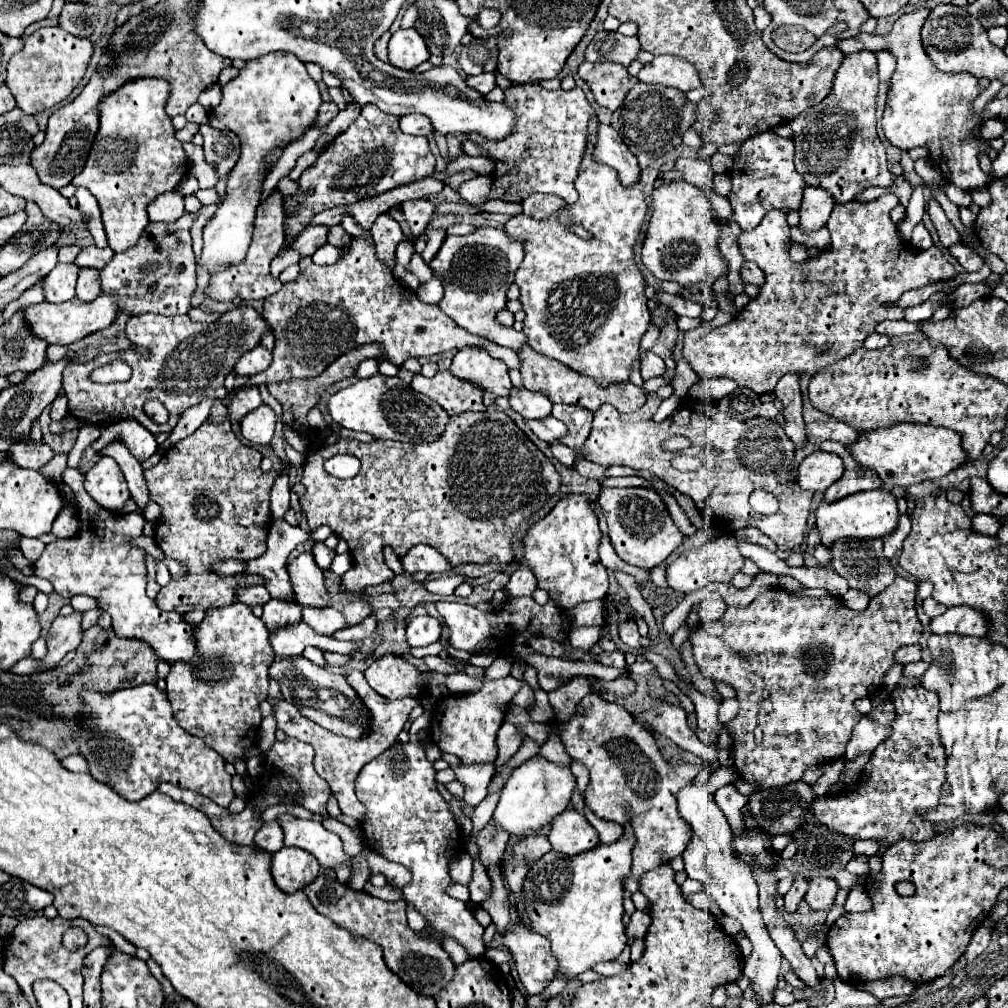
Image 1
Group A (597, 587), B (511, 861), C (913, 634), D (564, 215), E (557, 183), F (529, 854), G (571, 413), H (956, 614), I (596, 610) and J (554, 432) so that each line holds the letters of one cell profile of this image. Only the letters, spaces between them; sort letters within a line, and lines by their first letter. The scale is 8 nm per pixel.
A
B F
C
D
E
G
H
I
J

